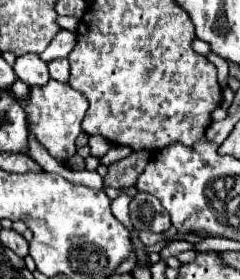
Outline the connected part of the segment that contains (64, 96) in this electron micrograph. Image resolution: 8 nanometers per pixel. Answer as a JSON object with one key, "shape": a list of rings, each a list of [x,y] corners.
{"shape":[[[49,81],[45,87],[33,87],[31,97],[25,103],[25,109],[31,119],[31,129],[37,141],[59,161],[75,155],[75,139],[81,133],[81,121],[87,111],[87,99],[79,91],[75,91],[69,83]]]}

